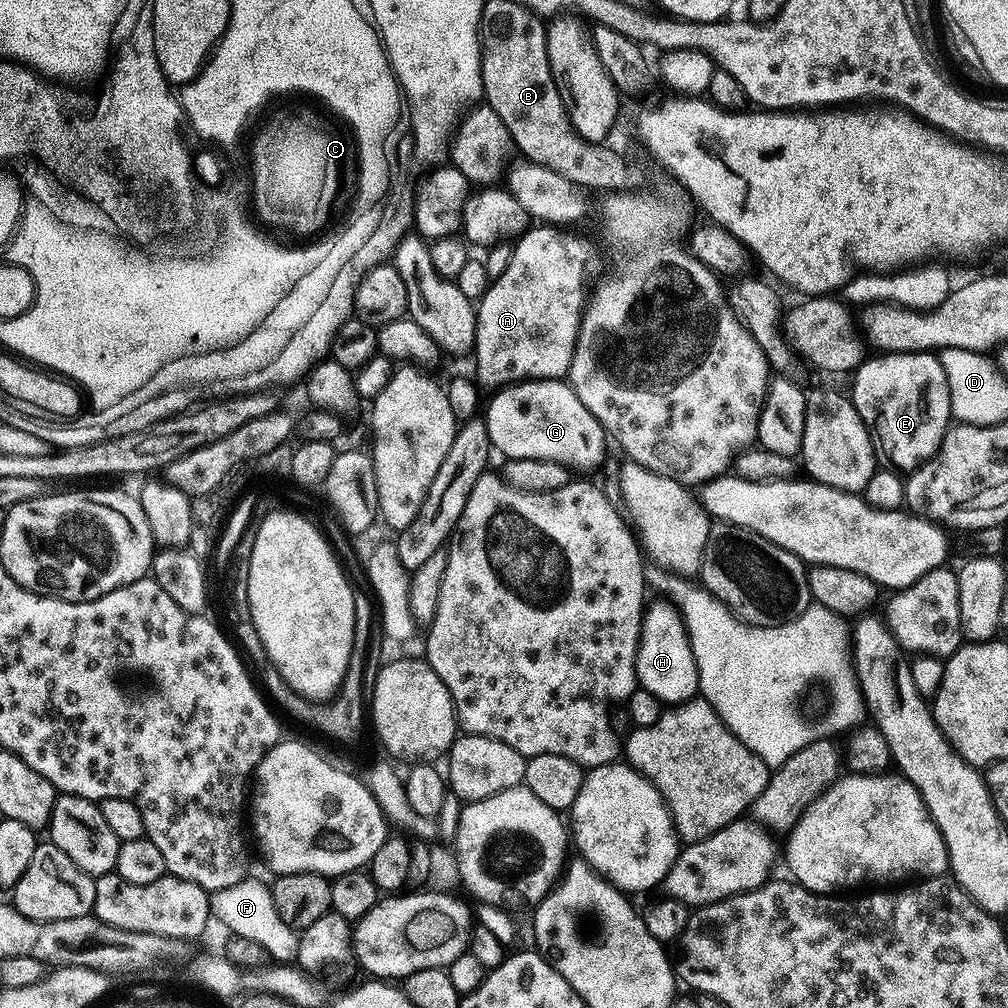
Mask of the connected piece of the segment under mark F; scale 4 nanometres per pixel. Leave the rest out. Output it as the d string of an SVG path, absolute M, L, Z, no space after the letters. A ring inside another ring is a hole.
M245 878L237 884L231 884L211 893L210 912L229 928L231 935L253 939L265 948L269 957L276 962L295 961L296 951L300 945L297 929L288 928L282 918L278 918L278 910L274 910L272 890L267 883Z

